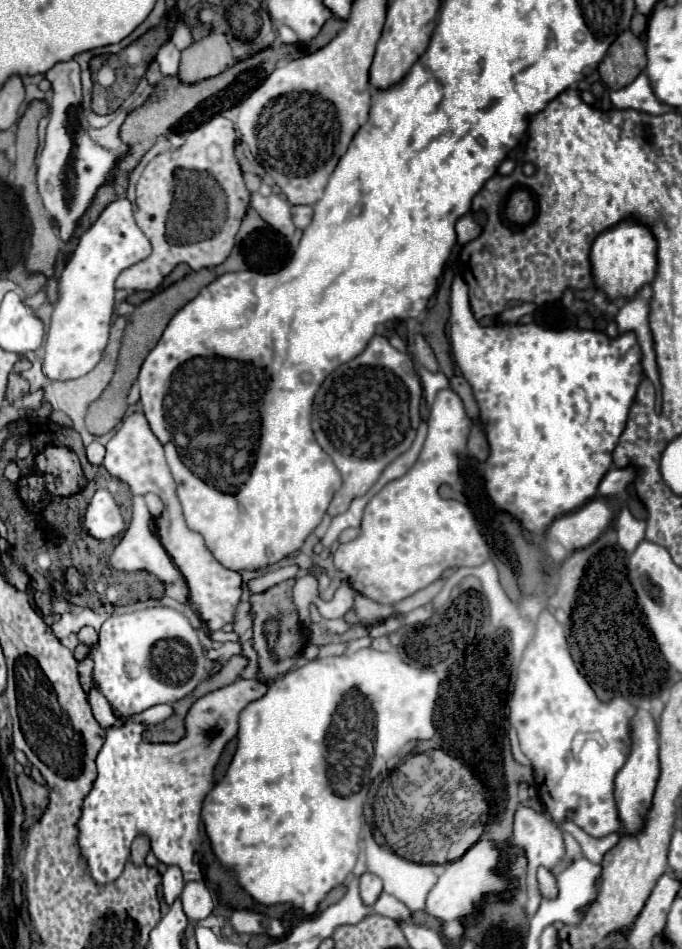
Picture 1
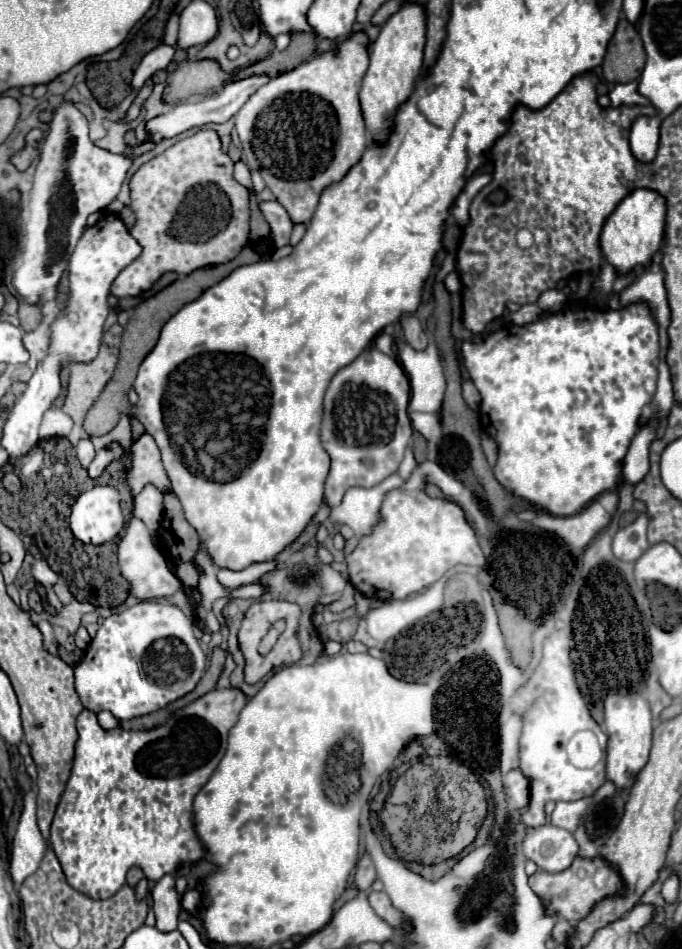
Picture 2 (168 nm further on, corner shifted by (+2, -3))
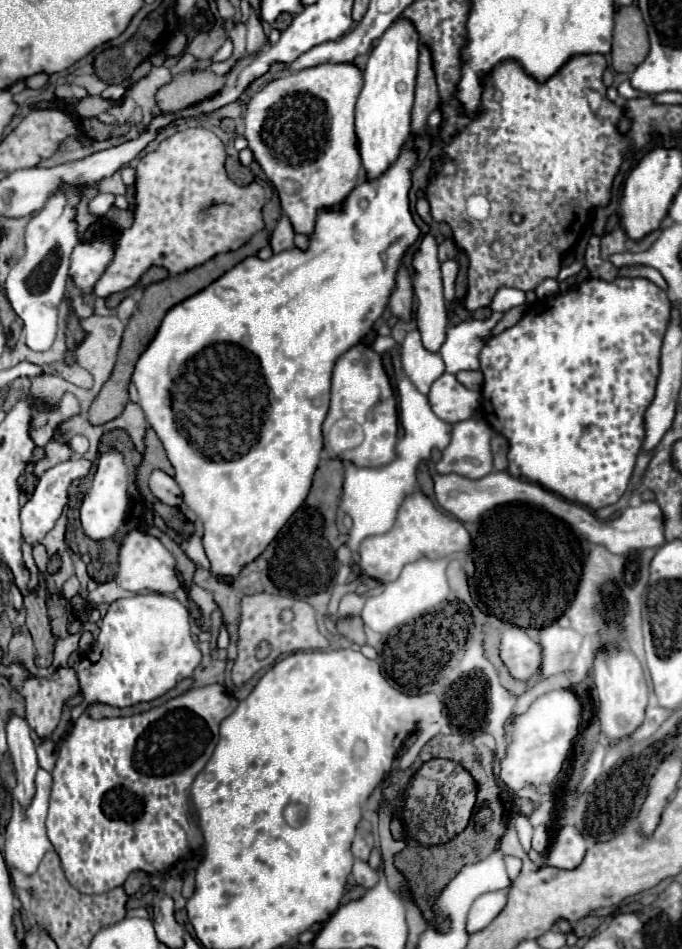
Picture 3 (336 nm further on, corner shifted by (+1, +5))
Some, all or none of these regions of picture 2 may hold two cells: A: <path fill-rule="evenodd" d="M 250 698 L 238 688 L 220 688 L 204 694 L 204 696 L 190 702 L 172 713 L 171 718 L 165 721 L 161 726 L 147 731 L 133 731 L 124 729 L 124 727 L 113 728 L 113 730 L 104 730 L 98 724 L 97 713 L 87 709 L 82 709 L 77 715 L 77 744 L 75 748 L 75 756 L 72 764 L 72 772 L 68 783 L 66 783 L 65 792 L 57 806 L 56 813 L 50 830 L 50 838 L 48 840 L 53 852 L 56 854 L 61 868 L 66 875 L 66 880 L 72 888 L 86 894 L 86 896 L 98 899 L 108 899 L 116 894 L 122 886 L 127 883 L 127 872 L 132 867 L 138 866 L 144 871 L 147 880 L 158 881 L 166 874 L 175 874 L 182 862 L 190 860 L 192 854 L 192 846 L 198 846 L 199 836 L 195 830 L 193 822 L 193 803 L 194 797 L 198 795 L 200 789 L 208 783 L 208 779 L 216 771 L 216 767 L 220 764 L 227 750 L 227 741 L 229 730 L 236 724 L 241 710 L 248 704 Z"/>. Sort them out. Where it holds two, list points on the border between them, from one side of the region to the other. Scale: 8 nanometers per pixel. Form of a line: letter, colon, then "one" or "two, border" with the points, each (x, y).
A: one

